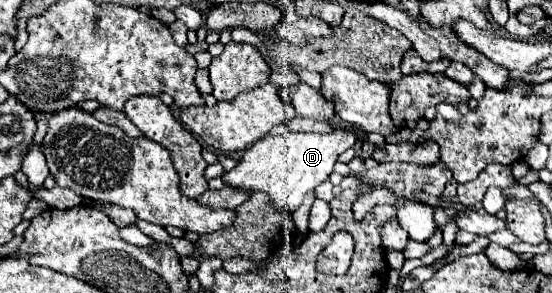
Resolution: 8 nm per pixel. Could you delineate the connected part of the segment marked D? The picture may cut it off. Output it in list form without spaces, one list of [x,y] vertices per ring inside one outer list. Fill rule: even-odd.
[[[336,129],[328,135],[318,133],[286,133],[278,137],[266,137],[246,149],[242,161],[228,173],[222,181],[226,187],[246,189],[250,193],[262,191],[272,197],[270,205],[278,211],[294,213],[302,203],[306,193],[312,193],[318,185],[328,181],[338,155],[354,145],[354,133]]]

